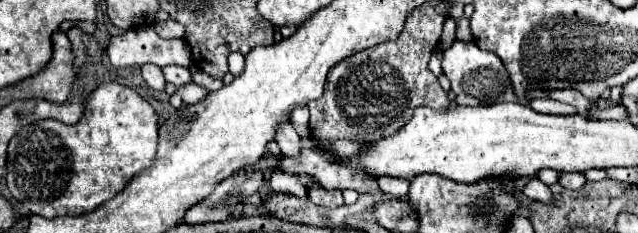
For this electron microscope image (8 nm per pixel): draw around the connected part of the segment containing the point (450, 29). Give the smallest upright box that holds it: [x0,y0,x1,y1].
[439,17,455,49]

